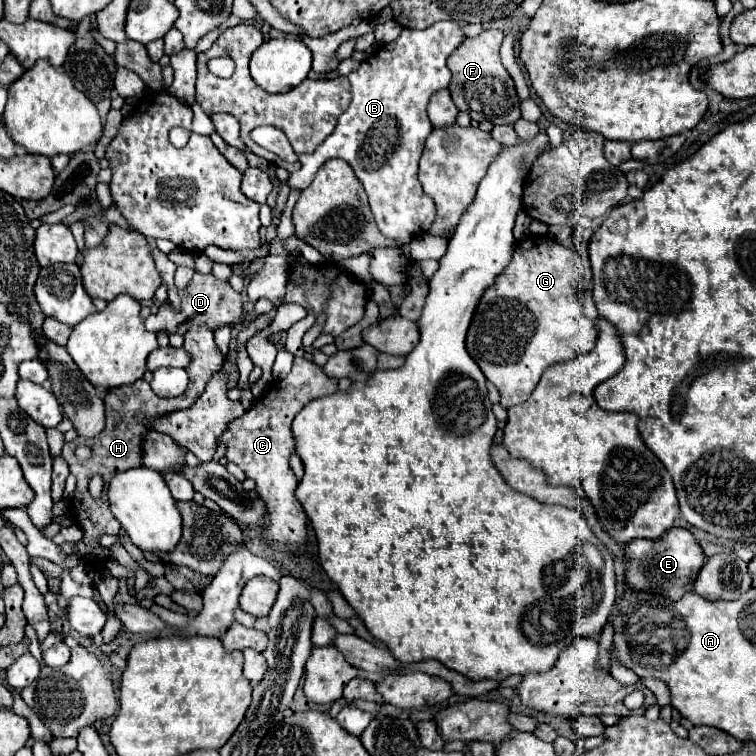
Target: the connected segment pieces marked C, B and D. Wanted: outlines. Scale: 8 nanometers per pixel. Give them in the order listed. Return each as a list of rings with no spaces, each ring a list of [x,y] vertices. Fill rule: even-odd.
[[[296,357],[288,377],[278,381],[276,389],[268,397],[258,399],[248,413],[234,419],[220,437],[220,441],[228,443],[226,459],[236,463],[246,477],[256,481],[256,493],[266,501],[268,527],[264,529],[264,539],[268,539],[274,547],[298,547],[306,541],[306,513],[294,495],[298,481],[290,469],[290,455],[296,451],[292,421],[308,401],[336,393],[336,385],[338,379],[328,377],[322,367]]]
[[[438,21],[424,31],[402,29],[400,37],[392,41],[392,45],[384,45],[376,55],[362,61],[360,69],[348,75],[350,93],[352,93],[352,101],[348,109],[338,117],[336,129],[326,137],[326,141],[320,143],[314,153],[302,155],[300,171],[292,173],[288,179],[290,187],[306,189],[312,183],[318,167],[324,165],[324,161],[332,157],[344,159],[354,169],[360,183],[364,185],[376,225],[382,231],[382,235],[400,243],[400,241],[412,241],[416,235],[426,233],[436,215],[434,201],[428,195],[424,195],[422,185],[418,181],[418,159],[424,151],[426,137],[432,133],[426,107],[436,91],[448,87],[452,73],[446,67],[446,59],[464,43],[464,37],[466,37],[464,29],[456,21]]]
[[[194,273],[192,281],[184,287],[178,289],[180,295],[180,311],[174,309],[174,305],[166,299],[158,313],[152,313],[146,319],[146,329],[152,333],[168,333],[168,335],[184,335],[188,331],[188,327],[198,327],[198,325],[206,325],[208,329],[216,331],[222,325],[236,325],[244,319],[242,315],[242,295],[236,293],[228,281],[220,281],[214,275],[200,275]]]

